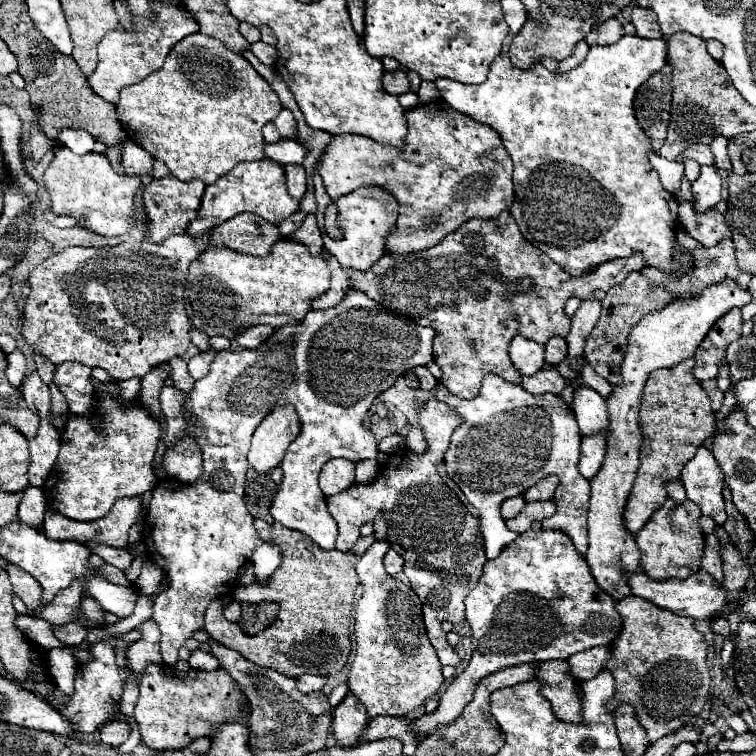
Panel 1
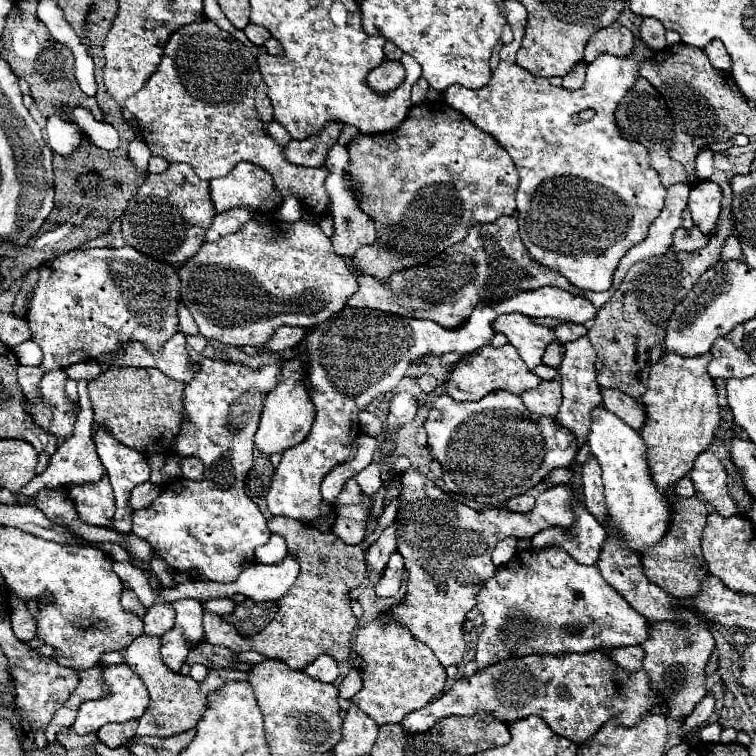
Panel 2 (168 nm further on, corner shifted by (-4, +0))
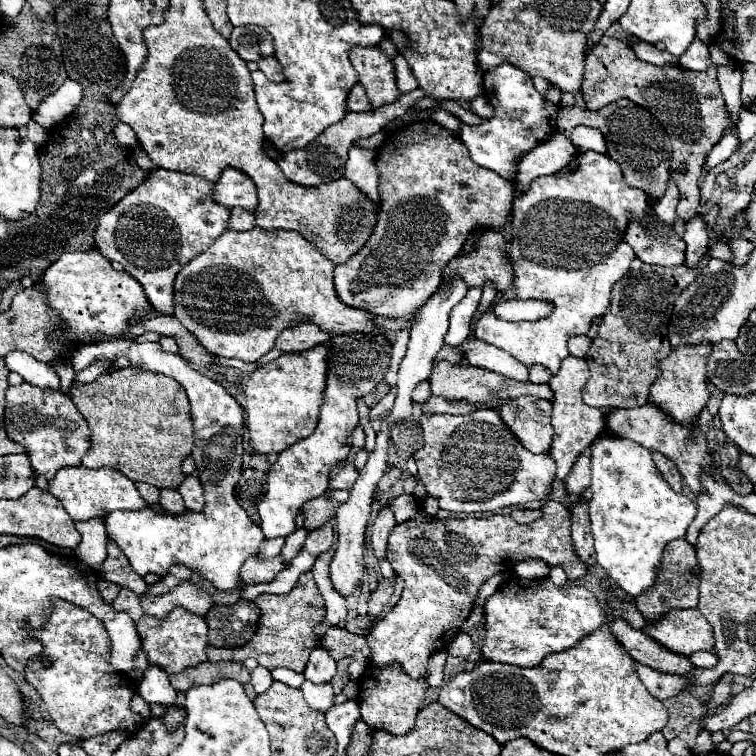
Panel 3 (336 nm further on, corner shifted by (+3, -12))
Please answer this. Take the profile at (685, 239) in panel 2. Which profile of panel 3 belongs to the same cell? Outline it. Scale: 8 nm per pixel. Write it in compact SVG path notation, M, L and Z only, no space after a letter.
M653 212L641 224L629 224L625 238L635 250L635 256L647 264L679 266L685 262L685 240L671 226L653 220Z

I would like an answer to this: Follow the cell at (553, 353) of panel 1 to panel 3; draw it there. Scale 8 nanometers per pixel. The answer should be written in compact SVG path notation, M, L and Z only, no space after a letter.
M531 366L529 368L529 380L533 384L545 384L551 380L551 372L547 372L543 366Z

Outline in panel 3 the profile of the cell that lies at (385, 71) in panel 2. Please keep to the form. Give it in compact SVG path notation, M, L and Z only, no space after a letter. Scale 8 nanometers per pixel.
M355 84L349 92L349 98L347 98L347 108L351 112L365 112L365 110L371 110L371 102L367 98L367 92L361 84Z

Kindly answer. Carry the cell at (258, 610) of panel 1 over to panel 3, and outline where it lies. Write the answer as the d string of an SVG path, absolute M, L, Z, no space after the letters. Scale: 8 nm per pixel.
M239 600L233 606L213 606L205 618L209 624L209 644L239 648L255 636L261 612L253 602Z

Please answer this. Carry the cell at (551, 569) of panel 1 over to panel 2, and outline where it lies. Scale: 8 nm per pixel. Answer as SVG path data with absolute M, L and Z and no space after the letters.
M544 548L540 552L516 554L508 564L486 580L476 596L484 616L484 630L476 644L478 668L490 666L506 658L522 658L526 654L564 654L588 652L598 648L638 646L648 638L648 622L640 616L600 574L596 566L582 566L562 548Z

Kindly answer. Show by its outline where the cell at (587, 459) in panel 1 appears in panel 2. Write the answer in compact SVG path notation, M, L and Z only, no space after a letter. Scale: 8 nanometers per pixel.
M590 456L582 466L582 488L584 488L584 504L592 516L596 516L598 524L606 520L604 508L604 488L602 483L602 470L596 464L596 458Z

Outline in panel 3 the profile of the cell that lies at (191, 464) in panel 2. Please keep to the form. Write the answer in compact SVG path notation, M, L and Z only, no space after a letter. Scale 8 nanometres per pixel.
M195 474L185 476L185 480L183 480L181 486L177 488L177 492L183 496L187 510L195 510L195 512L197 512L197 510L205 504L203 486L201 486L201 482L199 482L199 478L197 478Z

